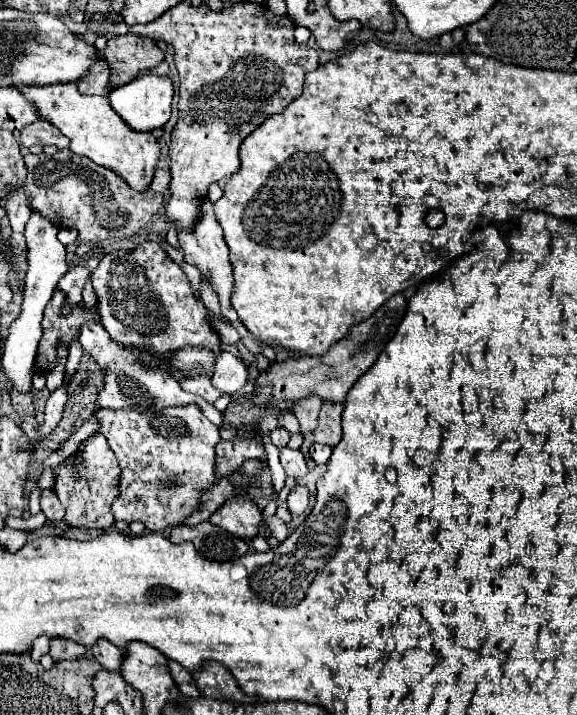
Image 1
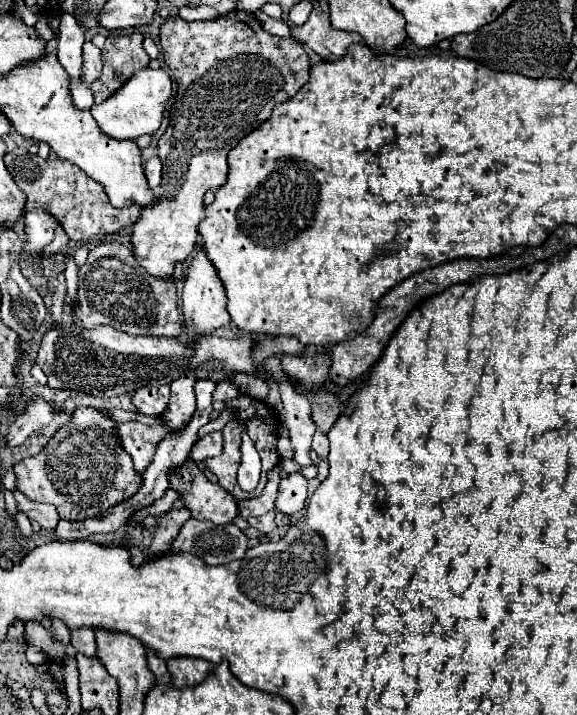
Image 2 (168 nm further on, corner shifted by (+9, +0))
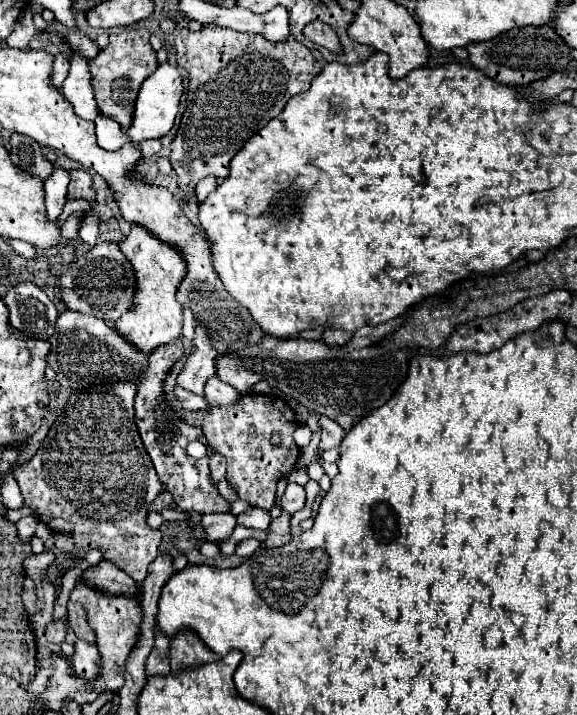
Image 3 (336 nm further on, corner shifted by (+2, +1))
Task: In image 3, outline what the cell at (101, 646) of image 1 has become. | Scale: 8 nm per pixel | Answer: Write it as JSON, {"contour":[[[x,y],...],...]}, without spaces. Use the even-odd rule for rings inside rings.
{"contour":[[[75,602],[67,604],[67,620],[69,620],[69,626],[73,628],[73,632],[77,634],[77,638],[83,638],[89,644],[95,644],[95,634],[91,630],[91,626],[87,624],[87,612],[83,610],[81,604],[75,604]]]}

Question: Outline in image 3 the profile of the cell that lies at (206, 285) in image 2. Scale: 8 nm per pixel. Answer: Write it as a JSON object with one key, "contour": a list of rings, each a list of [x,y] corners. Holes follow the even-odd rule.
{"contour":[[[199,324],[195,328],[195,352],[187,356],[185,368],[179,374],[179,386],[197,394],[203,394],[205,382],[215,376],[215,348],[207,336],[207,330]]]}

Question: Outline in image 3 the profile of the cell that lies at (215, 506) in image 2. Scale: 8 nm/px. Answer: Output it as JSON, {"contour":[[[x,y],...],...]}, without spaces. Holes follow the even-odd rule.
{"contour":[[[173,340],[169,344],[161,344],[151,352],[151,364],[143,372],[143,380],[139,380],[137,396],[135,396],[135,422],[139,426],[139,434],[143,438],[143,444],[153,460],[153,466],[159,474],[159,480],[167,486],[167,490],[173,494],[175,504],[181,510],[195,510],[199,514],[209,512],[229,512],[229,502],[219,494],[219,490],[209,480],[209,460],[207,458],[191,458],[187,452],[187,444],[191,440],[205,442],[205,436],[201,428],[187,424],[183,418],[177,416],[177,412],[169,406],[169,402],[163,398],[163,382],[173,368],[173,364],[185,354],[185,346],[181,340]]]}

